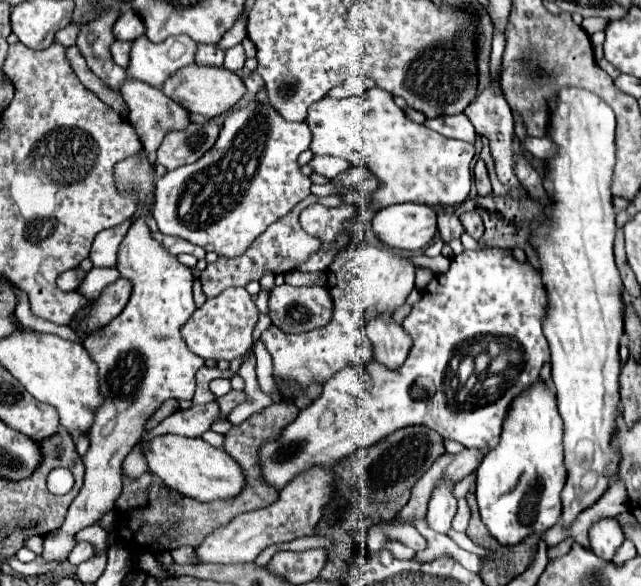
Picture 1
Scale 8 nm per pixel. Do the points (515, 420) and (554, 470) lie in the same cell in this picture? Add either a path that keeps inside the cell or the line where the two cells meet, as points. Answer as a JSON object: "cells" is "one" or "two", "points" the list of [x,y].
{"cells":"one","points":[[529,421]]}

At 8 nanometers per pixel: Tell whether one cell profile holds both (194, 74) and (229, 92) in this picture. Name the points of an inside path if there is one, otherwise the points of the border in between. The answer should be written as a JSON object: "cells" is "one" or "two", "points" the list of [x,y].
{"cells":"one","points":[[210,85]]}

